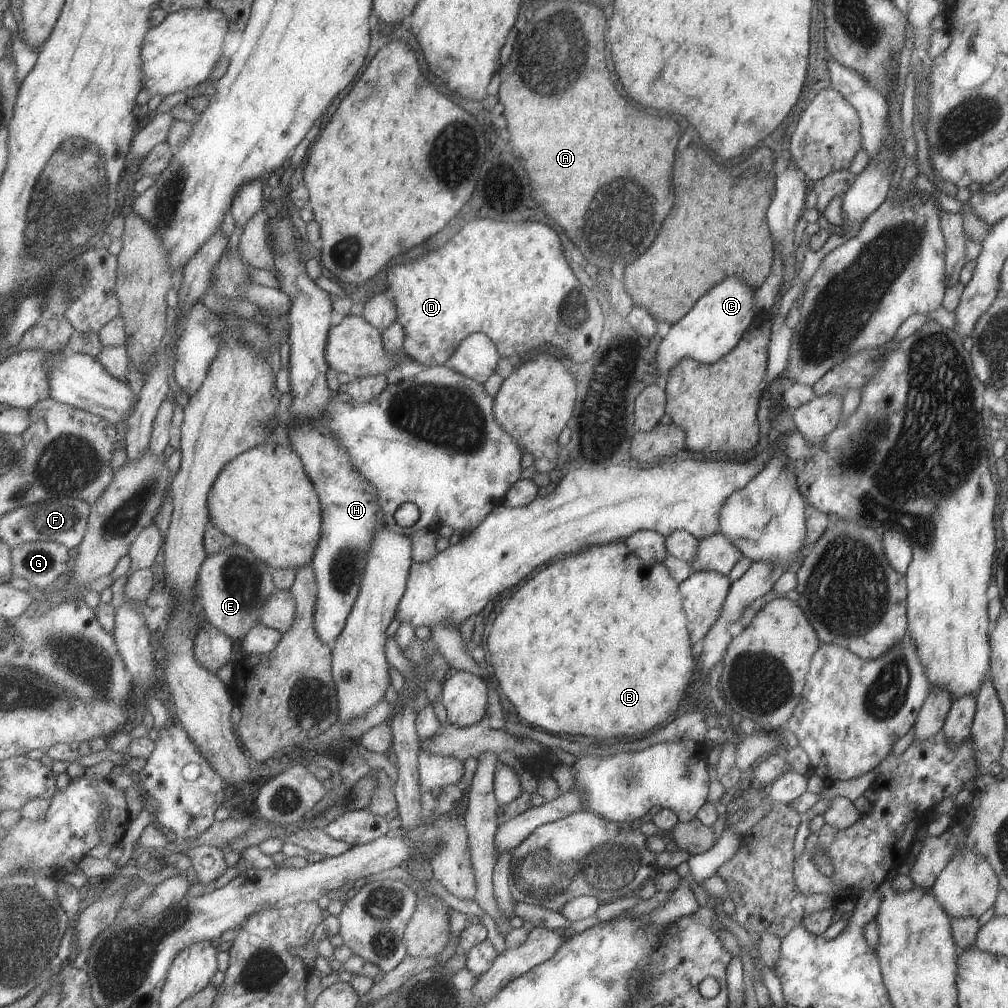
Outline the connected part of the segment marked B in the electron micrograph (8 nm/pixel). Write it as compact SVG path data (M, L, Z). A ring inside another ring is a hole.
M623 540L586 547L583 551L563 558L555 564L548 564L513 595L513 600L505 606L505 610L499 614L488 633L487 644L492 663L490 668L496 676L495 681L514 705L519 720L527 722L529 726L544 729L545 732L593 736L601 741L615 736L639 737L658 724L669 724L673 720L671 714L677 710L683 696L690 694L691 676L697 661L691 654L692 643L680 598L678 584L671 578L667 568L661 563L653 564L641 560L641 557L629 550Z

